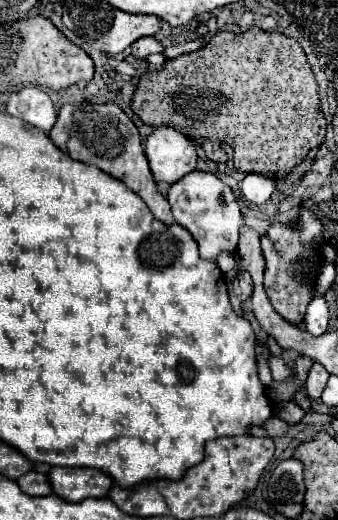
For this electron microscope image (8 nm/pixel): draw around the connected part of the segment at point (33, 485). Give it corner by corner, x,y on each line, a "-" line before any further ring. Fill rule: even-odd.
30,471
30,473
22,475
16,483
20,485
20,489
26,495
48,495
48,493
52,493
52,485
50,485
46,473

